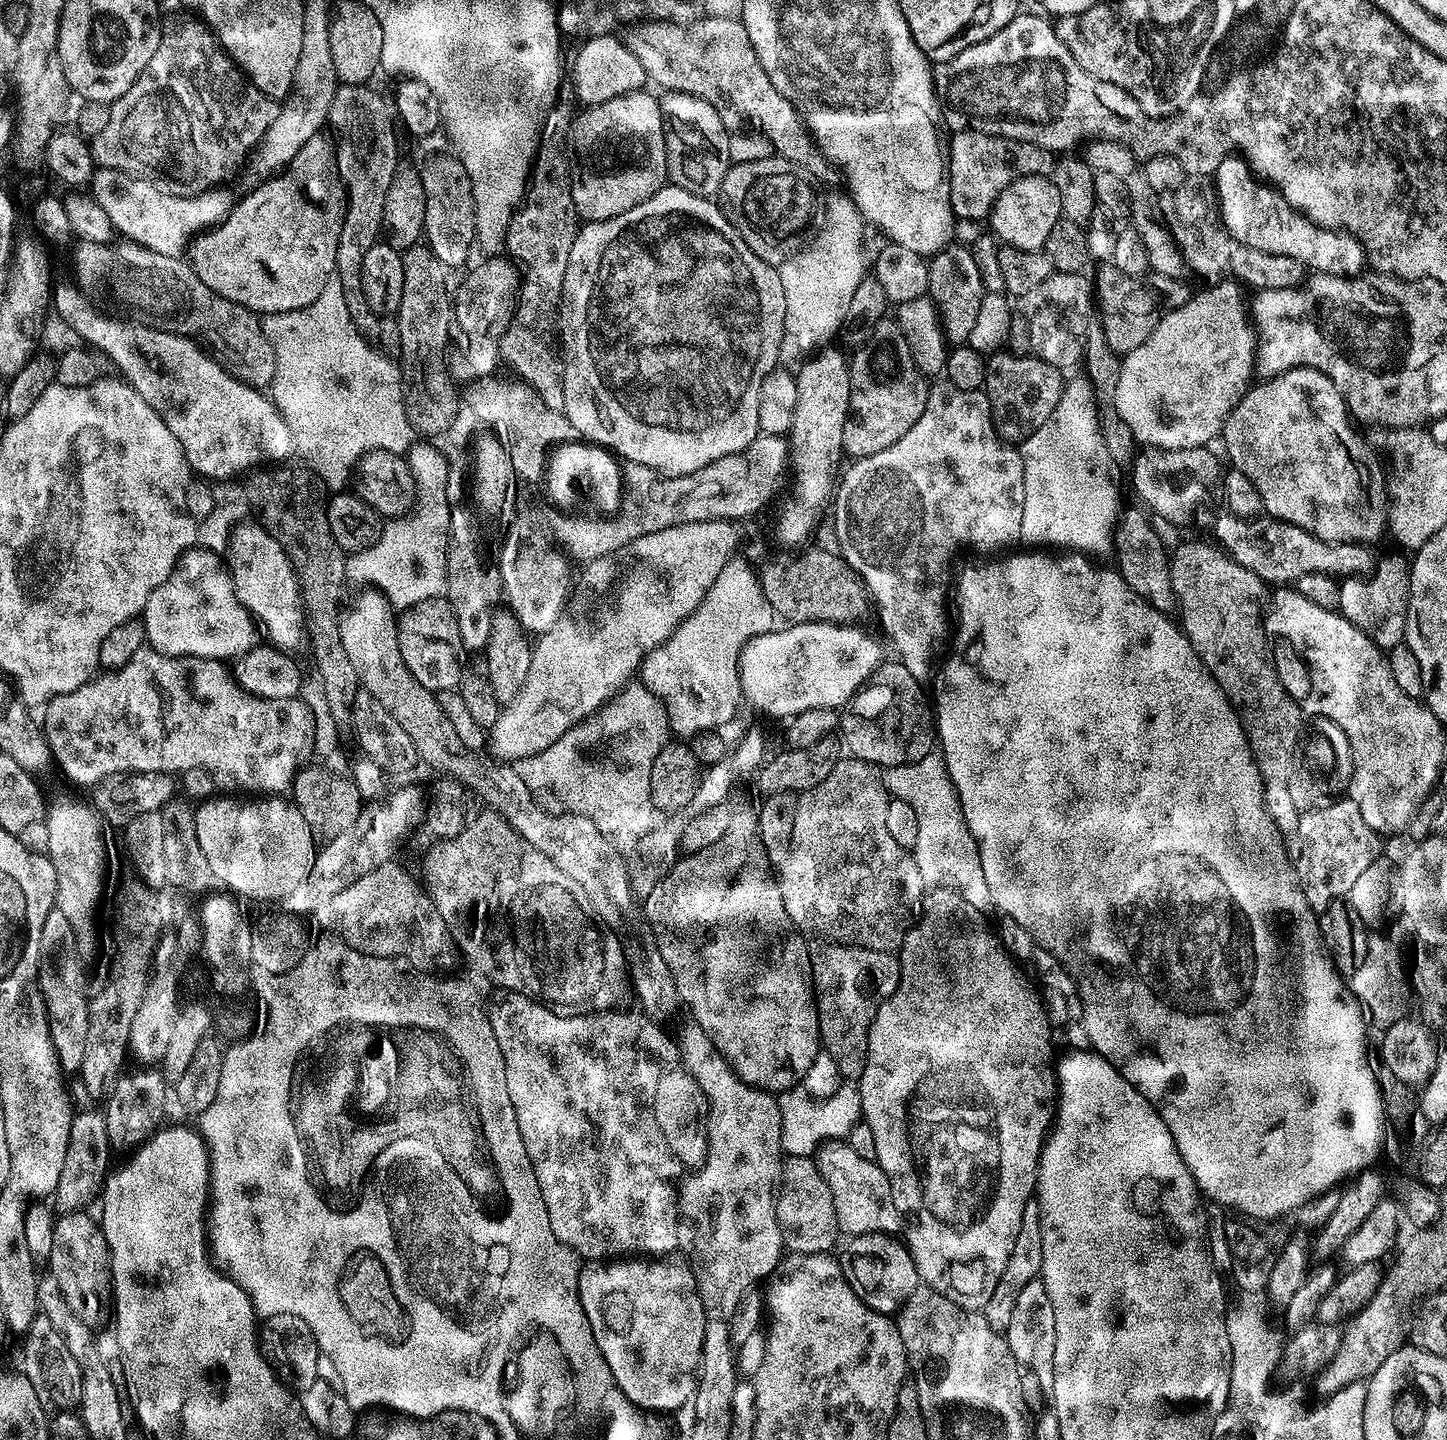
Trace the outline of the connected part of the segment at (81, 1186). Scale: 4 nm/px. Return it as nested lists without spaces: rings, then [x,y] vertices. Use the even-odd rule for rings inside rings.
[[[103,1111],[80,1112],[72,1117],[70,1142],[66,1146],[66,1158],[62,1161],[62,1174],[58,1174],[58,1186],[54,1193],[57,1213],[78,1212],[87,1209],[92,1199],[101,1195],[106,1175],[109,1173],[108,1135]]]

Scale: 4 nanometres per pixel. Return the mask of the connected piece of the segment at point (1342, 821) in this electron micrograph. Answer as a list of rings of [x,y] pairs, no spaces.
[[[1351,798],[1343,799],[1333,799],[1330,806],[1303,813],[1298,822],[1300,849],[1294,858],[1296,881],[1300,884],[1302,894],[1306,894],[1306,902],[1310,902],[1310,906],[1318,914],[1323,912],[1324,907],[1330,902],[1347,897],[1354,882],[1365,873],[1372,862],[1382,856],[1381,833],[1375,832],[1366,822],[1366,818],[1362,818],[1362,810],[1358,810],[1358,806]]]

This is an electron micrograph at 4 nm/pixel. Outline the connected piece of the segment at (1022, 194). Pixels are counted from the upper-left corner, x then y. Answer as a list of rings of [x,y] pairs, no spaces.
[[[1023,176],[1010,182],[995,201],[988,213],[987,223],[992,223],[991,235],[1001,245],[1018,247],[1024,251],[1039,252],[1044,247],[1050,230],[1062,219],[1060,199],[1051,179],[1046,176]]]

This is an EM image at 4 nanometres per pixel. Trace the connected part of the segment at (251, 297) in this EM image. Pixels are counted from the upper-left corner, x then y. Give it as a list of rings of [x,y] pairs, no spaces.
[[[317,134],[310,138],[310,142],[306,142],[306,146],[302,146],[302,150],[298,150],[298,154],[294,154],[294,158],[279,174],[273,175],[265,184],[260,184],[253,190],[249,196],[244,196],[241,200],[237,199],[232,207],[228,210],[228,215],[220,221],[219,225],[211,230],[205,231],[203,234],[197,235],[190,244],[190,263],[192,268],[198,274],[198,278],[202,278],[202,282],[206,282],[206,286],[210,286],[210,290],[214,290],[214,294],[218,294],[222,298],[226,298],[230,302],[238,302],[238,306],[249,308],[257,314],[267,314],[275,312],[286,312],[300,310],[302,307],[309,306],[322,292],[322,288],[326,286],[326,282],[333,276],[336,270],[336,255],[338,254],[338,234],[342,234],[342,222],[344,221],[344,209],[346,207],[346,189],[343,183],[328,184],[331,176],[337,175],[336,167],[336,149],[331,139],[327,140],[324,134]]]

